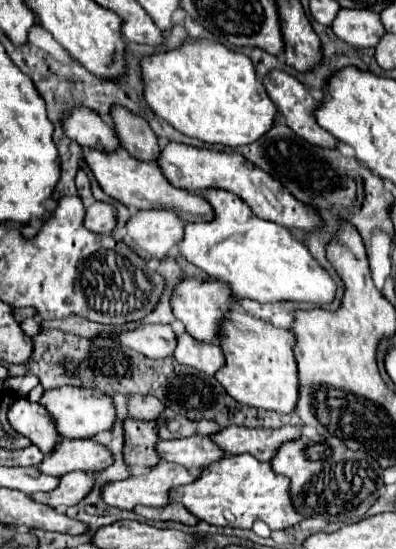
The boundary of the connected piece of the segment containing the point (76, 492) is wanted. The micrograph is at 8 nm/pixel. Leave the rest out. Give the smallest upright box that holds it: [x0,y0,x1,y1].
[32,472,94,510]

